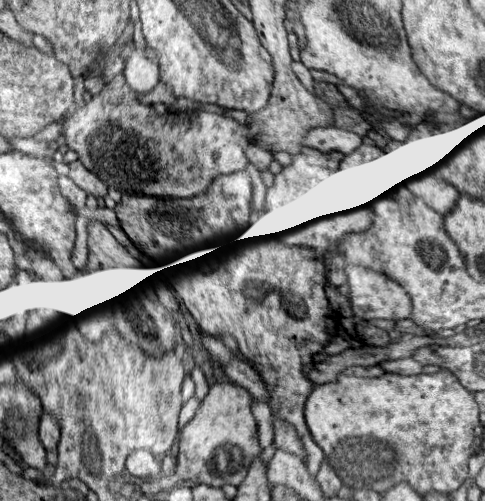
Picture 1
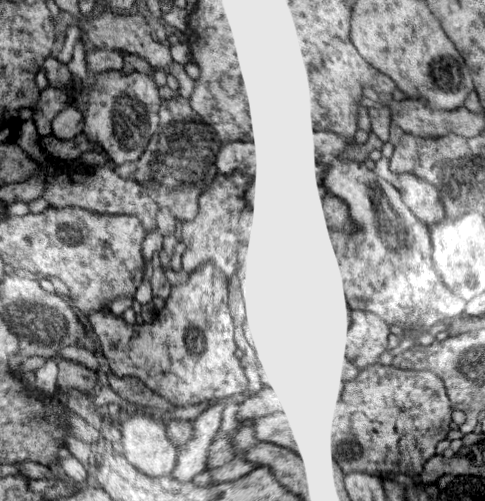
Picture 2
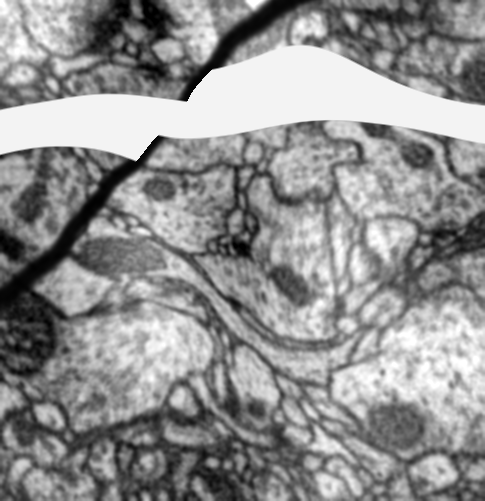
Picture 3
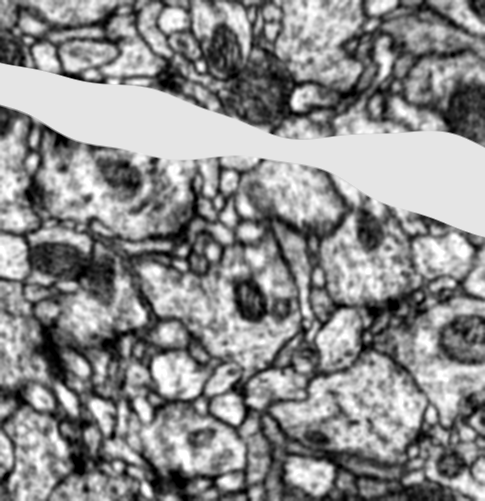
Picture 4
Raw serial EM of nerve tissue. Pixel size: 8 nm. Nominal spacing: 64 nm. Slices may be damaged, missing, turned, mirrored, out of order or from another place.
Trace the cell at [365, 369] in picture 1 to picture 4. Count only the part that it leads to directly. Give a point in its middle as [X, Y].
[275, 384]

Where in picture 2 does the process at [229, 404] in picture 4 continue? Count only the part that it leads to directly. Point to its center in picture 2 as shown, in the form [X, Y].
[227, 472]

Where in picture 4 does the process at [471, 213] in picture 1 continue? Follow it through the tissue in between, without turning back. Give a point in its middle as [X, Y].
[443, 256]

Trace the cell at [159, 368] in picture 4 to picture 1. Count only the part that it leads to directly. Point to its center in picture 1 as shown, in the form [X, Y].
[218, 444]

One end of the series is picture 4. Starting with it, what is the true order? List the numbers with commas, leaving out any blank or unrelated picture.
4, 2, 3, 1

